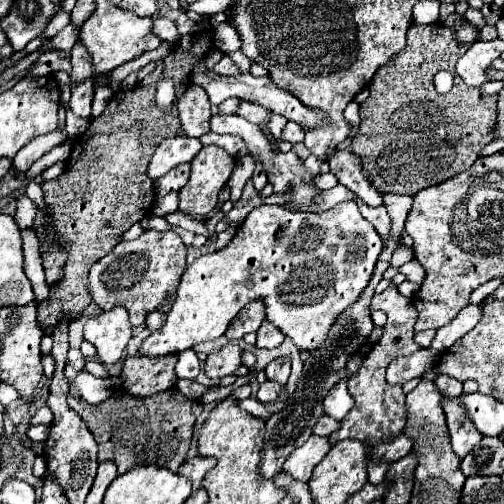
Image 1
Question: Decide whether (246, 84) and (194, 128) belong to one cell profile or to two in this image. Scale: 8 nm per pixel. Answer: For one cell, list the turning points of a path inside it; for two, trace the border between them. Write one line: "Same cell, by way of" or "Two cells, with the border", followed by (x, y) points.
Two cells, with the border (190, 83), (197, 84), (197, 86), (201, 86), (202, 89), (205, 89), (205, 92), (209, 95), (209, 100), (211, 101), (212, 105)

